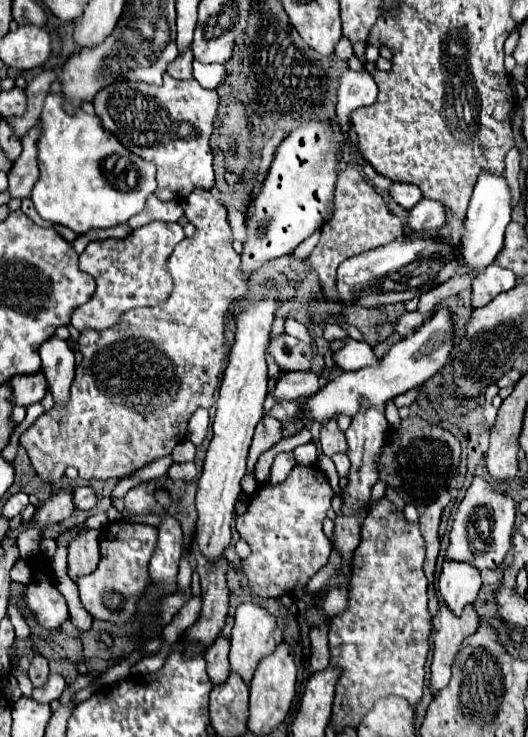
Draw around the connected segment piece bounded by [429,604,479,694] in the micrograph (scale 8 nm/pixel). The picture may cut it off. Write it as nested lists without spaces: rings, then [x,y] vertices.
[[[441,606],[441,618],[439,618],[439,630],[433,634],[433,662],[431,662],[431,680],[429,688],[433,694],[437,694],[441,688],[449,684],[451,678],[451,664],[455,654],[459,652],[463,640],[471,636],[479,626],[477,612],[473,606],[465,606],[463,614],[457,618],[447,610],[447,606]]]

